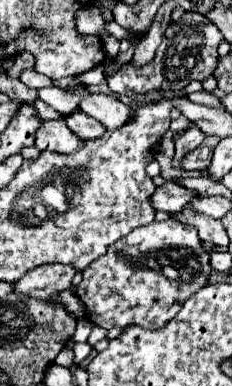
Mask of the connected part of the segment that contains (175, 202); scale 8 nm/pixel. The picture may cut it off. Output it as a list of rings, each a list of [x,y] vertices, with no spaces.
[[[168,181],[160,187],[156,187],[154,195],[150,197],[154,211],[166,211],[166,213],[178,213],[184,209],[186,203],[192,201],[196,191],[176,185],[174,181]]]

